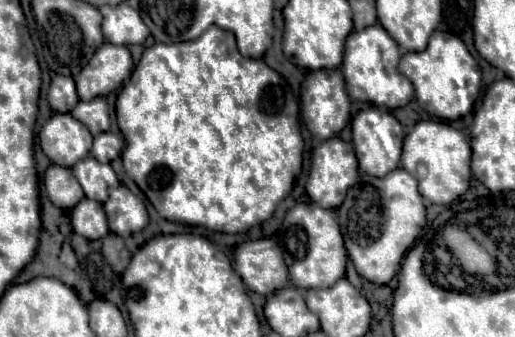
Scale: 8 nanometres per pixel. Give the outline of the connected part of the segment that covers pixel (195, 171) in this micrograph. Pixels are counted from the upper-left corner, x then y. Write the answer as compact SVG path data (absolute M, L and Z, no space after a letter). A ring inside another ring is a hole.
M208 27L198 39L186 41L186 43L156 43L148 47L142 53L140 63L136 65L130 81L124 85L116 99L116 119L118 127L122 131L123 138L126 139L126 147L122 151L122 161L126 175L144 191L148 201L156 207L156 211L176 223L186 223L186 225L200 225L218 233L246 233L250 227L264 223L266 219L272 217L276 205L292 191L294 179L298 177L302 169L302 137L298 129L298 101L294 103L292 91L274 69L270 69L262 59L246 59L240 55L236 47L236 39L232 31L224 31L220 27Z

